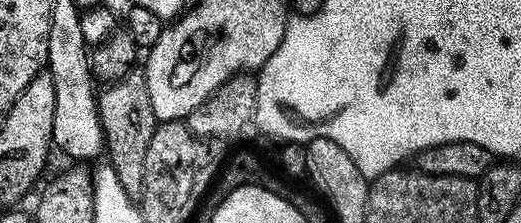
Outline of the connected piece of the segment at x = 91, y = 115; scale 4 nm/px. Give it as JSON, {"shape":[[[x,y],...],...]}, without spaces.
{"shape":[[[52,30],[48,31],[48,59],[46,60],[48,71],[52,75],[52,83],[56,87],[56,119],[54,120],[54,145],[57,148],[62,148],[64,152],[70,157],[94,157],[99,152],[100,154],[104,149],[104,138],[102,136],[102,119],[98,115],[98,111],[95,102],[92,100],[92,93],[90,97],[90,81],[92,82],[92,74],[90,71],[90,55],[82,55],[83,51],[80,51],[80,47],[88,47],[88,45],[78,45],[78,51],[76,53],[66,53],[62,51],[62,33],[53,33]]]}

